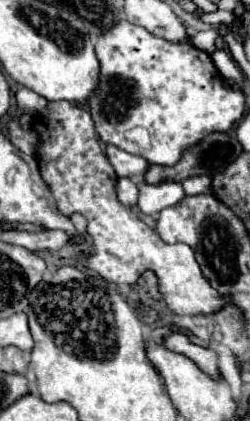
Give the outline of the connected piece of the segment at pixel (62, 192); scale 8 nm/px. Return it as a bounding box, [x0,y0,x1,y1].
[33,100,231,316]

